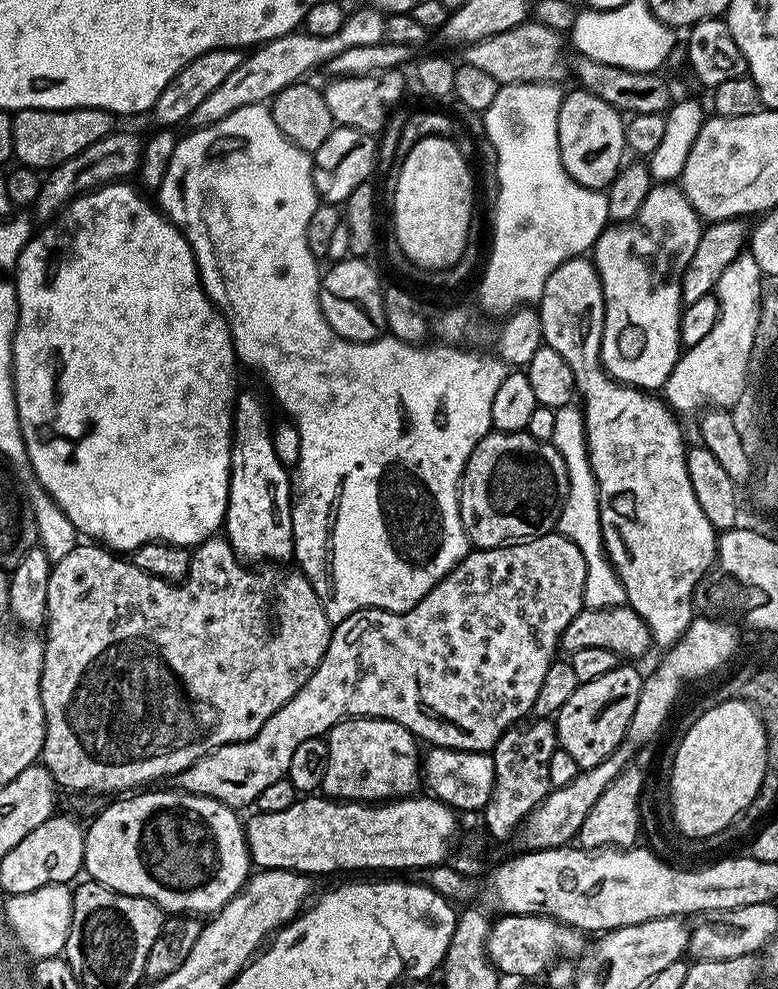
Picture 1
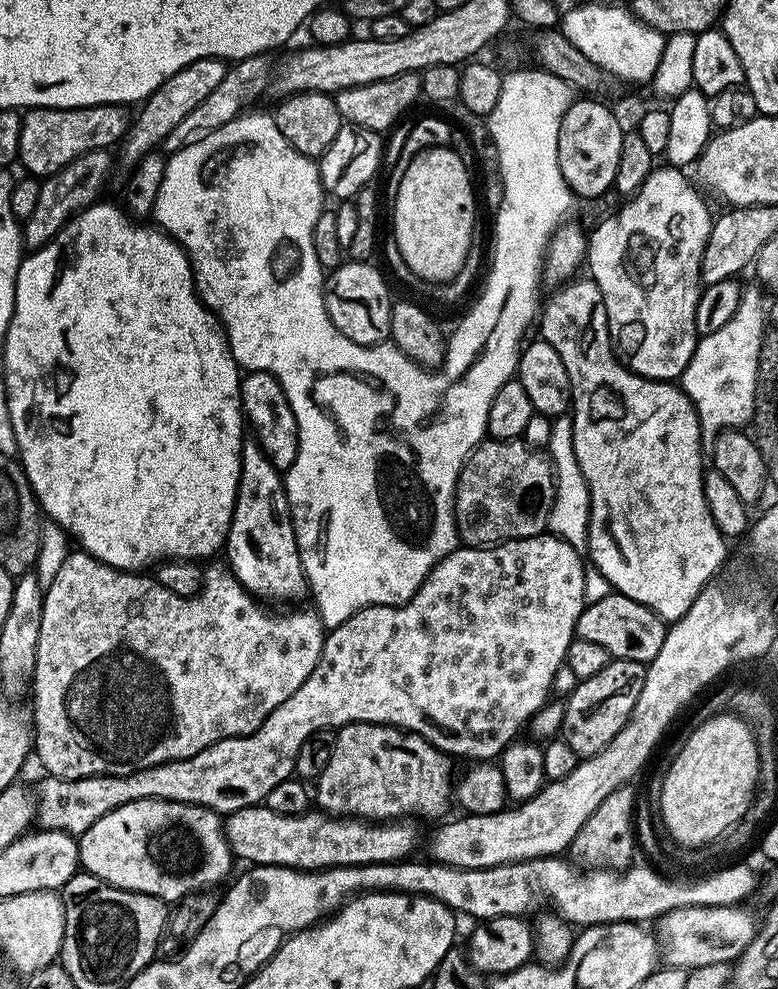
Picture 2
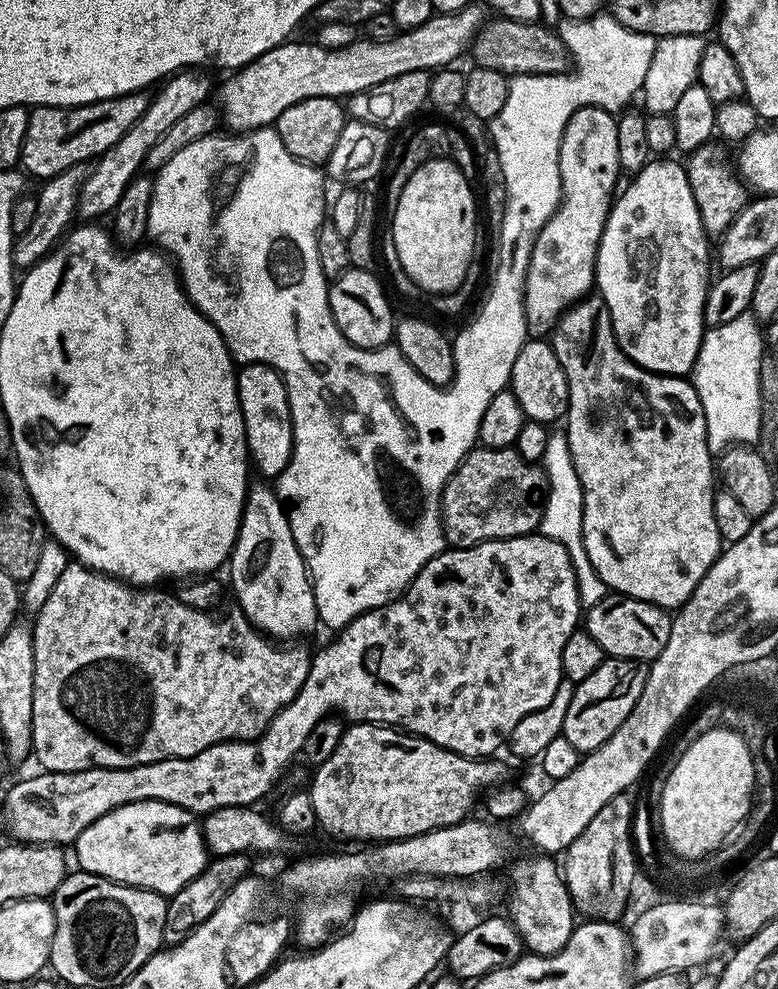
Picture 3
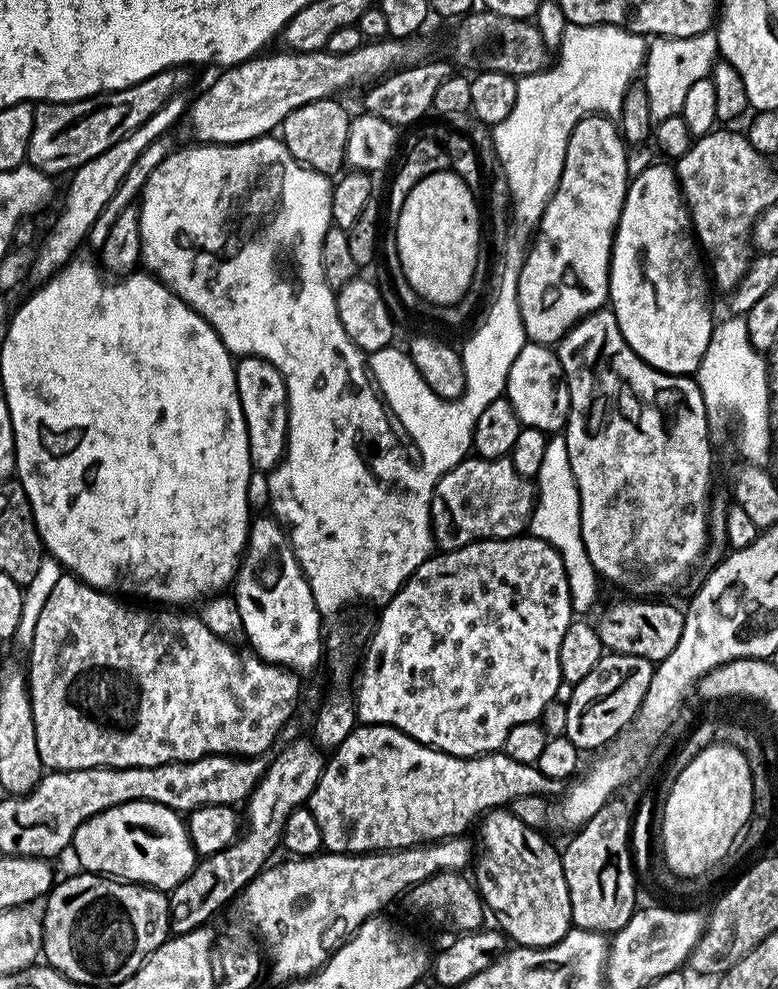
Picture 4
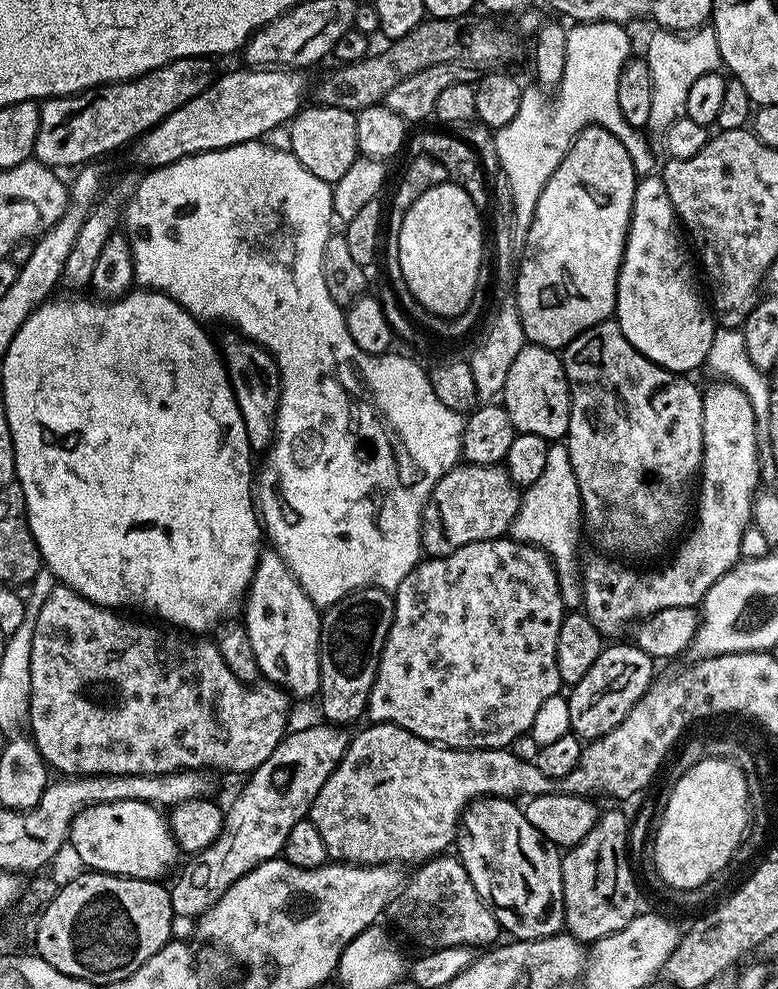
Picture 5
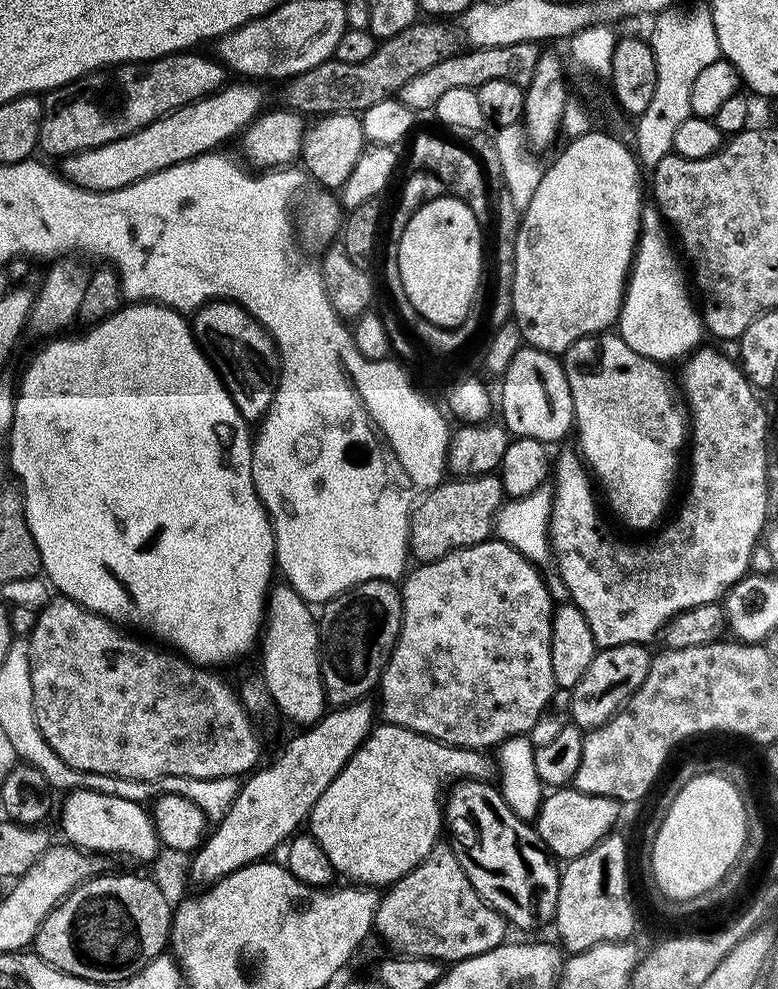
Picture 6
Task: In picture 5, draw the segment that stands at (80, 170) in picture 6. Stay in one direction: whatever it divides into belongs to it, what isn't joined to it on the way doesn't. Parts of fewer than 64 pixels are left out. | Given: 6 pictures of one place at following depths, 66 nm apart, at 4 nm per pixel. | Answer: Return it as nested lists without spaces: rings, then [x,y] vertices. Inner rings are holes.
[[[240,66],[237,72],[228,72],[225,76],[224,73],[217,75],[212,85],[202,90],[202,94],[198,94],[198,98],[190,98],[186,106],[174,110],[165,120],[158,122],[149,132],[139,137],[131,145],[132,156],[138,163],[145,164],[145,169],[151,170],[166,166],[170,162],[178,162],[194,154],[222,150],[235,144],[245,144],[251,140],[267,137],[264,135],[274,131],[279,124],[287,125],[305,103],[310,80],[308,84],[304,76],[307,75],[303,71],[291,68],[253,68],[251,66]]]

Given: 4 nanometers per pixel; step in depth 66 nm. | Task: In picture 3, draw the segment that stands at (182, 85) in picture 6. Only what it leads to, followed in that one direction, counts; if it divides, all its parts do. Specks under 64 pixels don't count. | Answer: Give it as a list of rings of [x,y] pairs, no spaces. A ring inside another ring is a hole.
[[[141,90],[69,108],[57,104],[33,107],[28,113],[26,138],[22,142],[20,164],[23,171],[29,177],[47,178],[62,174],[62,170],[70,170],[70,166],[75,164],[95,161],[103,152],[110,150],[110,146],[114,146],[114,142],[118,142],[118,138],[122,138],[122,134],[126,134],[138,118],[142,118],[142,114],[146,114],[149,99],[149,93]]]

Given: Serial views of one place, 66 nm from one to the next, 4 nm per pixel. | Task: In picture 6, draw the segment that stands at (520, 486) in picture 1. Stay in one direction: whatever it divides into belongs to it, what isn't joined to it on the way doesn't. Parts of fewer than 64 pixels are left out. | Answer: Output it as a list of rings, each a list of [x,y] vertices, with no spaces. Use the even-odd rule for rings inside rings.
[[[499,475],[445,479],[415,505],[408,534],[411,555],[420,562],[441,560],[457,548],[489,539],[494,532],[496,513],[505,500]]]

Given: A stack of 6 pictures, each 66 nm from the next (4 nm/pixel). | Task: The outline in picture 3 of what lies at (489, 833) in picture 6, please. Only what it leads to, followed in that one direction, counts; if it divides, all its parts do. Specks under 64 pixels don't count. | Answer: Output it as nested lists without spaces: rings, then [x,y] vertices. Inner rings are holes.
[[[532,854],[512,868],[512,897],[507,915],[518,930],[525,949],[533,956],[553,956],[566,946],[574,927],[572,896],[564,885],[562,868],[551,855]]]

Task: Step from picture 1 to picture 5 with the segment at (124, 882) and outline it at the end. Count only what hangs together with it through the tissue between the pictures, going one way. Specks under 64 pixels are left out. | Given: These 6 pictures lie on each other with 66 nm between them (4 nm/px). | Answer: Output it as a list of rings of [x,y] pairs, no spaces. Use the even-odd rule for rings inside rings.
[[[141,800],[92,804],[72,819],[68,831],[70,848],[76,851],[85,869],[139,880],[163,881],[163,876],[172,867],[177,867],[178,845],[167,819],[162,812],[160,816],[160,812],[159,807],[143,804]]]

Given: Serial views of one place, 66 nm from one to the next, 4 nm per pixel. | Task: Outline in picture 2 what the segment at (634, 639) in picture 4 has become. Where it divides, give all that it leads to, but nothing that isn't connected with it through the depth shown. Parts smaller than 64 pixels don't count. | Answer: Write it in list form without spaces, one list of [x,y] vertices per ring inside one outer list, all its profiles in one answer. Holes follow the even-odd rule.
[[[609,592],[606,598],[585,605],[575,624],[575,637],[602,646],[613,660],[629,660],[647,666],[665,642],[667,625],[648,607],[620,593]]]

